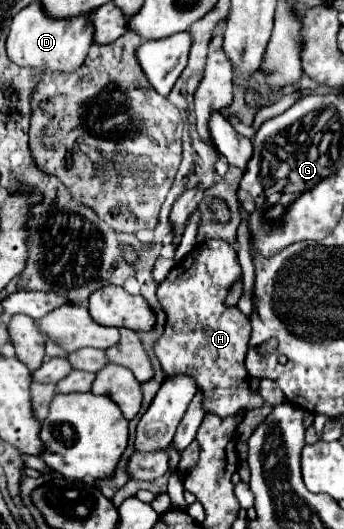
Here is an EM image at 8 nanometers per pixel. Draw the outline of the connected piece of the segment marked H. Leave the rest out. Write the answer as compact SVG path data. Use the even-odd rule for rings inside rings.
M205 240L195 244L193 252L189 252L169 276L159 284L157 296L167 314L167 326L161 338L155 342L153 350L165 370L167 376L175 374L191 374L197 380L199 390L203 392L205 412L217 414L221 418L233 416L239 410L255 410L263 406L263 398L249 384L249 374L245 370L245 352L249 350L249 320L239 312L237 306L225 308L223 300L233 286L233 282L241 278L241 266L237 262L237 252L223 240Z

